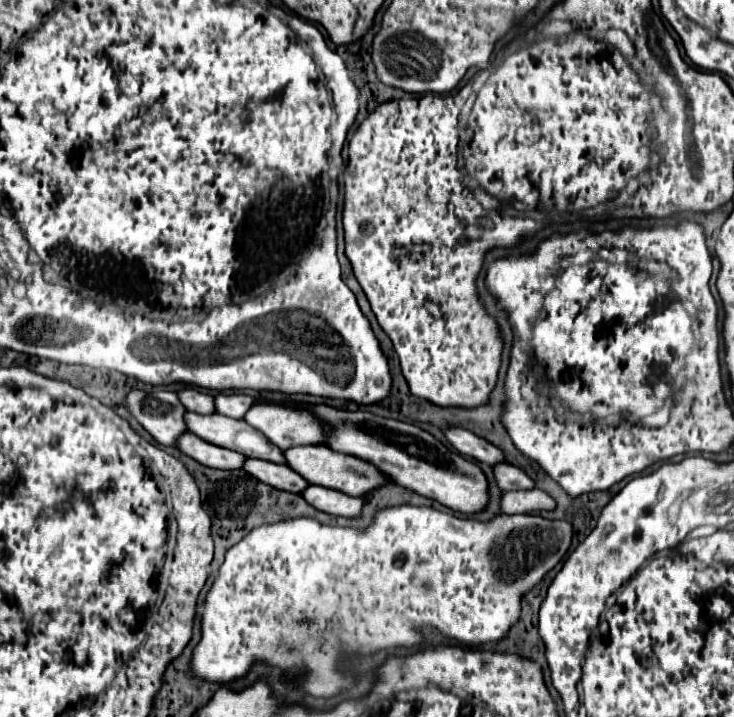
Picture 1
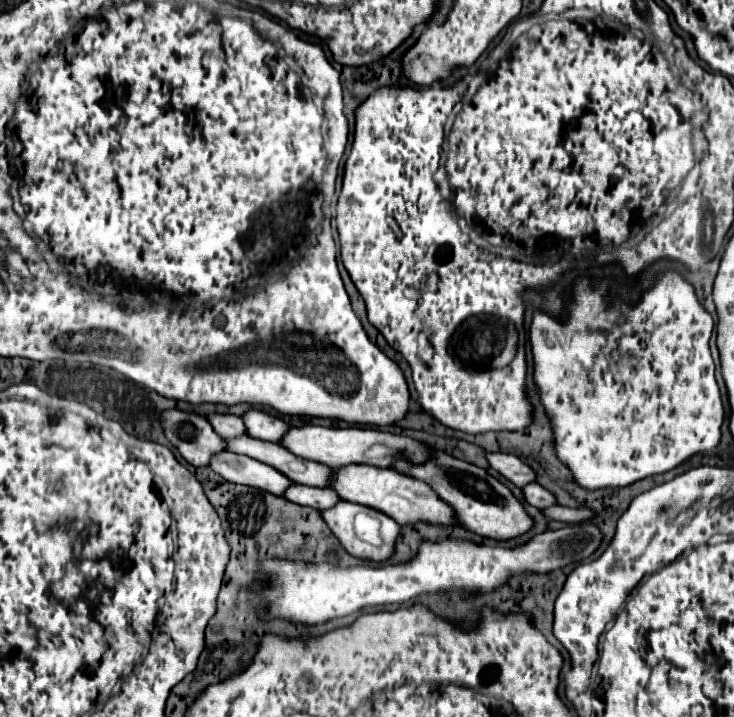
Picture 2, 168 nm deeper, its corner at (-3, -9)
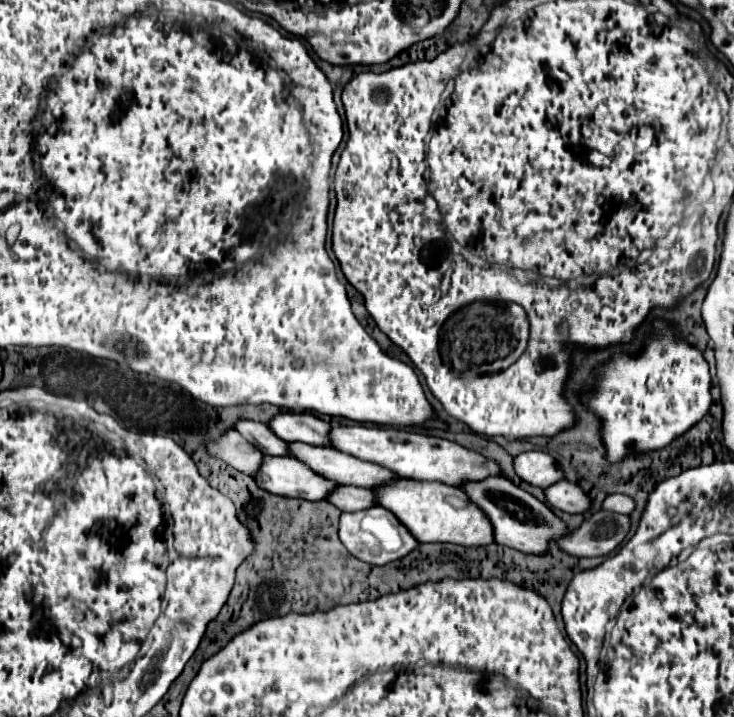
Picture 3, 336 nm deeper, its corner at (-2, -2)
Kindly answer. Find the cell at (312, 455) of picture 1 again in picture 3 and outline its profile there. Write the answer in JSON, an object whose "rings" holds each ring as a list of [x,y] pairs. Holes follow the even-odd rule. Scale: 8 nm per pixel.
{"rings":[[[392,479],[382,485],[372,487],[378,505],[392,511],[402,525],[408,527],[414,539],[428,543],[456,543],[464,547],[488,545],[494,541],[492,525],[488,517],[470,503],[464,491],[458,487],[450,487],[440,481],[420,481],[420,479]]]}

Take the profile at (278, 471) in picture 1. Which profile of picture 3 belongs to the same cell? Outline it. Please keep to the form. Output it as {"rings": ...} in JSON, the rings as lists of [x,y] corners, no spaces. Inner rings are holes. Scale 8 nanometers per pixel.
{"rings":[[[338,485],[334,491],[330,491],[330,497],[326,499],[340,511],[360,511],[376,505],[372,489],[362,489],[362,487]]]}

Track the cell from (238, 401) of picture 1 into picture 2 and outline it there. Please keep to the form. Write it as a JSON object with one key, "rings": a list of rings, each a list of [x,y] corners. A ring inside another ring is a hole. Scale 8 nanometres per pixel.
{"rings":[[[249,410],[243,414],[243,422],[247,424],[249,436],[265,442],[279,442],[287,430],[291,428],[287,422],[283,422],[277,416],[271,416],[261,410]]]}

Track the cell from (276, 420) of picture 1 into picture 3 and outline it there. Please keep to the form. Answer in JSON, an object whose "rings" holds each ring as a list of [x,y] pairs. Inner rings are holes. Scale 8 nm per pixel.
{"rings":[[[340,425],[332,427],[328,433],[330,447],[340,449],[342,453],[354,455],[362,461],[370,461],[376,465],[384,465],[392,473],[408,479],[424,479],[424,481],[442,481],[446,485],[462,485],[462,481],[480,481],[488,475],[500,475],[500,467],[482,457],[476,451],[464,449],[458,443],[448,439],[422,435],[414,431],[400,429],[382,429],[382,427],[362,427],[362,425]]]}

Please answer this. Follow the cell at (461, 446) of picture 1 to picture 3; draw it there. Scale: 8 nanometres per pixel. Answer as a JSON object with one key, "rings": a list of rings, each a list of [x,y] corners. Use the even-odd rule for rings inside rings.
{"rings":[[[528,451],[514,457],[516,475],[536,487],[548,487],[562,479],[562,469],[544,451]]]}

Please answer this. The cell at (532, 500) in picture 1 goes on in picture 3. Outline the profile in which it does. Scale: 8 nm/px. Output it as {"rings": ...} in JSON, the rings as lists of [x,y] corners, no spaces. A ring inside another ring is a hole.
{"rings":[[[608,495],[602,503],[604,511],[612,511],[612,513],[632,513],[634,509],[634,501],[628,495]]]}

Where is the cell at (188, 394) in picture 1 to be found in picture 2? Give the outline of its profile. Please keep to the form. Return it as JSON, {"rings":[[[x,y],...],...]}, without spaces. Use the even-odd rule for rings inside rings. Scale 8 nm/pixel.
{"rings":[[[211,414],[211,416],[207,416],[207,420],[215,428],[215,432],[219,432],[219,436],[223,436],[223,438],[239,438],[239,436],[247,434],[247,428],[239,416]]]}

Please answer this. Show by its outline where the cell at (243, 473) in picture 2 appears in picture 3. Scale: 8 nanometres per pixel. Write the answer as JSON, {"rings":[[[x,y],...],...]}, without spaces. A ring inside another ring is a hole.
{"rings":[[[262,457],[262,465],[258,467],[256,475],[252,477],[262,489],[284,495],[284,497],[300,497],[308,501],[326,499],[330,489],[336,483],[326,481],[324,477],[316,475],[304,463],[292,457]]]}

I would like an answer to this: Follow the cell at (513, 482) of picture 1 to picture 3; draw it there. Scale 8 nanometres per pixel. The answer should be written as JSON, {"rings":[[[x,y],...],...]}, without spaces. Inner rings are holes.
{"rings":[[[558,481],[546,487],[544,495],[552,507],[566,513],[584,513],[590,507],[588,495],[584,495],[584,491],[570,481]]]}

